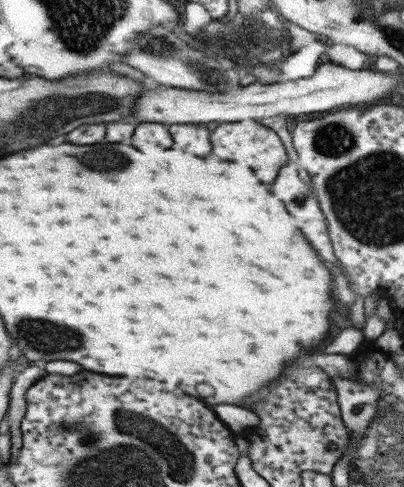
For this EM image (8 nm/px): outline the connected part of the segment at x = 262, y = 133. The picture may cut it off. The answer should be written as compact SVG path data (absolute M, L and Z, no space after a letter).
M252 120L216 126L212 130L212 134L210 134L211 144L212 154L216 154L220 160L232 160L238 166L252 170L256 174L258 182L262 182L262 184L272 182L274 176L276 176L276 172L280 170L280 166L284 166L288 162L278 136L272 130L260 126L260 124L252 122Z

